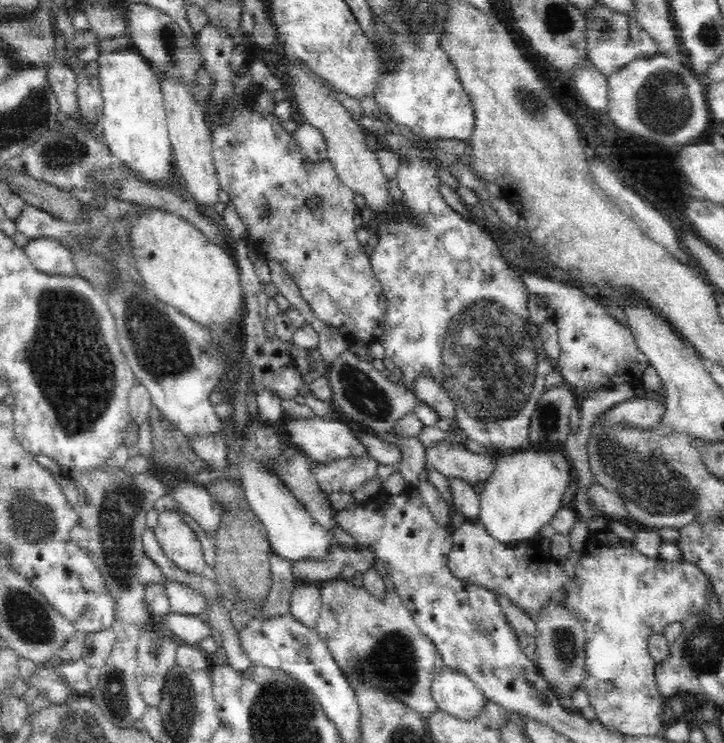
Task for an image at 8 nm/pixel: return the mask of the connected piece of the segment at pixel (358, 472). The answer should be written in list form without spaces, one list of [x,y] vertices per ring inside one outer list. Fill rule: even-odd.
[[[364,453],[360,456],[345,457],[328,465],[311,462],[313,472],[320,489],[325,493],[352,493],[364,482],[378,475],[380,462]]]

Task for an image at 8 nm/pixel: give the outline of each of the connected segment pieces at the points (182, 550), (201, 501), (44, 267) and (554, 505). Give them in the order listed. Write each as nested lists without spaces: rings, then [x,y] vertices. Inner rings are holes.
[[[159,513],[154,532],[170,565],[192,577],[209,574],[200,542],[178,513]]]
[[[190,482],[186,483],[186,485],[177,485],[173,497],[214,544],[219,523],[219,509],[214,505],[214,501],[210,499],[208,493],[204,492],[204,489],[194,486]]]
[[[29,239],[28,243],[24,244],[23,250],[30,262],[40,272],[54,275],[73,275],[76,273],[73,256],[54,239]]]
[[[534,450],[518,455],[496,456],[496,459],[498,460],[497,474],[494,476],[494,480],[489,481],[488,484],[485,484],[486,486],[484,491],[479,495],[479,512],[474,519],[474,522],[480,524],[480,527],[484,529],[484,533],[486,533],[486,535],[488,535],[495,543],[498,542],[500,546],[506,546],[506,548],[508,548],[508,546],[514,546],[516,542],[520,542],[521,540],[532,540],[536,534],[540,533],[540,530],[542,530],[544,526],[551,523],[554,514],[559,509],[562,494],[564,493],[564,490],[567,488],[567,485],[571,480],[571,462],[567,462],[564,453],[540,453]]]

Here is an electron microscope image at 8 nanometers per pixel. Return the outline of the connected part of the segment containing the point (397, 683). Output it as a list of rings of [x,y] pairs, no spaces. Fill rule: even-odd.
[[[342,578],[318,585],[320,616],[316,633],[330,648],[334,660],[349,676],[352,685],[360,678],[385,685],[394,695],[414,708],[424,719],[437,710],[431,696],[427,693],[427,682],[433,674],[443,667],[434,643],[413,623],[406,609],[401,605],[395,591],[386,593],[384,600],[374,599],[364,587],[356,588],[350,581]]]

